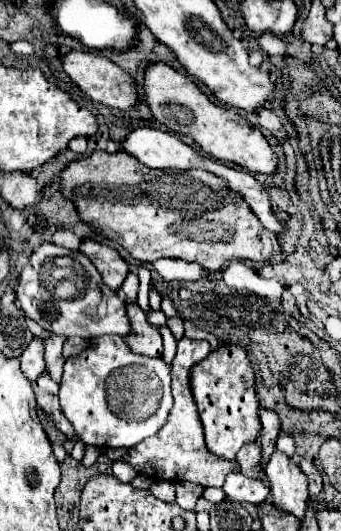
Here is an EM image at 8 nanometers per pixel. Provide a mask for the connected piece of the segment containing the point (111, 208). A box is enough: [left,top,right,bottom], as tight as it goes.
[59,150,279,272]

